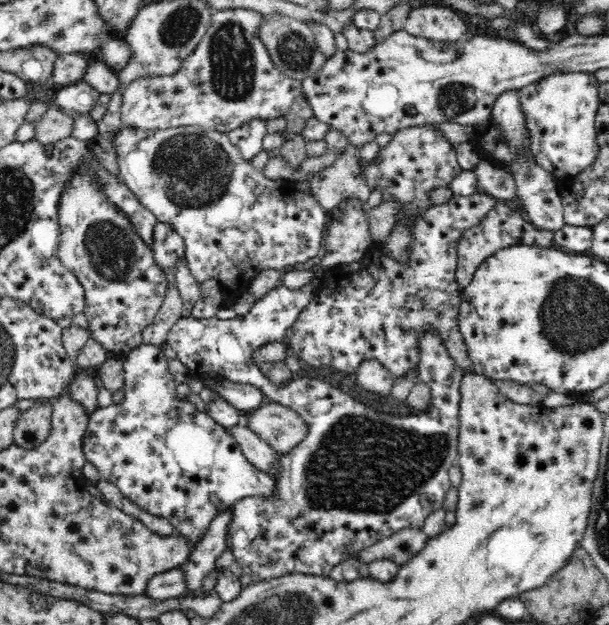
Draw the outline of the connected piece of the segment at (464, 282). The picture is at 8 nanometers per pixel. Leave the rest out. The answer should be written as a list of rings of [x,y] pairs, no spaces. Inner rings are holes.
[[[500,201],[493,210],[489,211],[489,214],[485,215],[485,218],[481,219],[477,226],[465,230],[461,234],[461,238],[457,238],[457,246],[455,246],[457,247],[457,268],[455,272],[460,296],[463,296],[463,290],[472,282],[477,267],[498,250],[515,245],[551,247],[553,242],[554,232],[535,228],[523,212],[519,212],[519,210],[507,205],[506,202]]]

